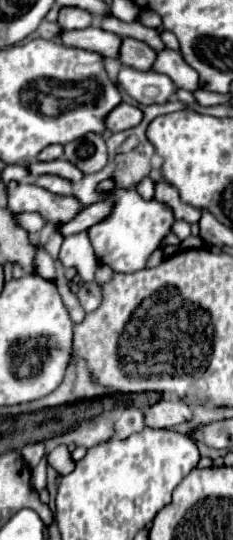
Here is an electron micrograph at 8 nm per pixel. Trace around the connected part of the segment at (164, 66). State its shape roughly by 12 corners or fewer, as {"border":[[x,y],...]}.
{"border":[[175,50],[157,54],[153,70],[195,92],[199,74]]}

